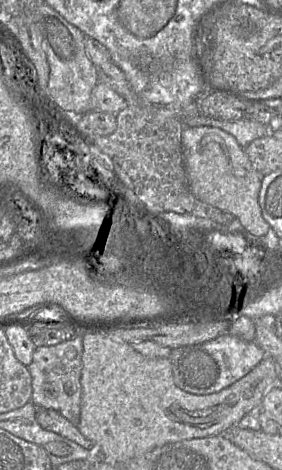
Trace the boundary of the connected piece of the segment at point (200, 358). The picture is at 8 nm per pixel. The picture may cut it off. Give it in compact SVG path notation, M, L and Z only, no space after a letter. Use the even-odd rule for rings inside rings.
M225 333L210 341L172 349L169 360L178 388L193 395L209 395L247 375L265 357L264 350L254 341L245 341Z

